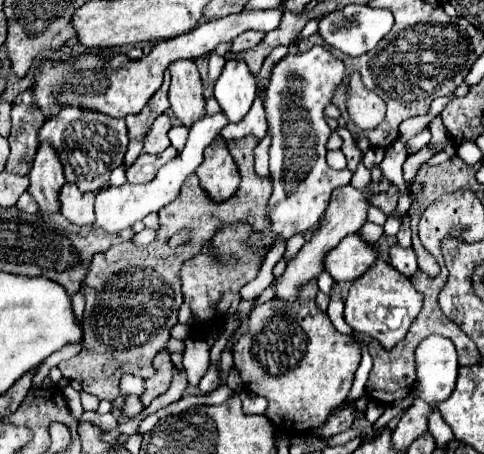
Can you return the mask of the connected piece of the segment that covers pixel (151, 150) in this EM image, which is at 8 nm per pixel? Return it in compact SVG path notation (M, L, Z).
M158 116L144 140L144 152L146 154L160 154L164 148L170 146L170 140L168 140L168 130L170 130L170 118L168 116Z

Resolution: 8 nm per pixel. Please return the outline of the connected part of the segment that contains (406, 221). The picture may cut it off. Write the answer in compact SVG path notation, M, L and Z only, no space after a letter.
M408 214L402 216L402 220L400 220L400 230L398 230L396 238L398 238L398 244L400 244L400 246L404 246L404 248L410 246L410 218L408 218Z

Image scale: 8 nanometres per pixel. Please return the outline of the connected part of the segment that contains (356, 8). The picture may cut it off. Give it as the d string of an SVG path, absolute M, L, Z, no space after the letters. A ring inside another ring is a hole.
M348 4L342 10L336 10L328 16L324 16L320 20L318 26L318 34L320 38L334 46L336 50L340 50L346 56L360 56L370 52L372 48L376 48L376 44L392 30L394 18L388 10L384 8L370 8L370 6L362 6L362 4Z

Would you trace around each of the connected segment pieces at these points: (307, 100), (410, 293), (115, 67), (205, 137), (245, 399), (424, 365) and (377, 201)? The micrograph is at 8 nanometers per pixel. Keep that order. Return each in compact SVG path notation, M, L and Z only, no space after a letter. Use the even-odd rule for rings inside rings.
M314 46L306 54L286 56L274 66L264 104L268 128L272 132L270 176L274 192L268 200L270 230L254 230L246 240L246 246L254 252L268 252L276 240L288 240L316 228L324 216L332 190L350 182L350 170L338 172L326 164L326 142L332 130L326 124L324 106L330 104L334 88L342 82L342 78L344 64L322 46Z
M376 260L374 268L368 268L358 280L352 282L348 298L344 302L344 320L348 326L364 336L376 338L386 350L392 350L400 342L414 318L422 308L420 292L410 284L410 278L402 276L384 260Z
M252 10L252 12L240 12L230 14L226 18L216 18L200 24L192 32L186 32L184 36L176 36L176 40L162 40L154 46L154 50L148 56L142 56L140 60L128 60L124 54L116 54L112 60L100 60L96 54L76 54L68 60L50 62L42 60L42 66L36 70L36 82L34 82L34 96L38 100L38 108L48 116L56 116L60 106L64 104L78 104L102 114L108 114L112 118L126 118L128 114L136 114L144 108L144 104L152 98L152 94L162 86L162 74L168 64L180 58L198 58L208 52L212 52L218 44L234 40L244 30L262 30L270 32L280 24L282 10Z
M216 112L212 116L206 116L204 120L198 120L192 128L190 128L190 136L188 142L184 146L184 150L168 164L164 164L158 170L158 176L144 184L144 186L134 186L134 184L122 184L122 186L108 186L104 190L100 190L96 194L96 224L100 228L104 228L106 232L118 232L124 228L130 228L134 222L142 220L146 214L150 212L158 212L162 206L170 204L172 200L176 200L176 196L180 194L180 186L184 184L184 180L202 164L202 152L204 148L220 134L220 130L228 124L228 118L224 116L224 112Z
M242 390L240 398L242 398L242 406L244 406L246 414L266 414L266 400L264 398L260 398L248 390Z
M428 336L416 348L414 398L428 400L432 408L444 402L456 384L458 358L454 344L444 336Z
M400 192L388 196L388 194L380 194L380 196L374 196L371 198L371 205L380 208L388 216L388 218L394 216L394 210L396 210L396 200L398 200Z

